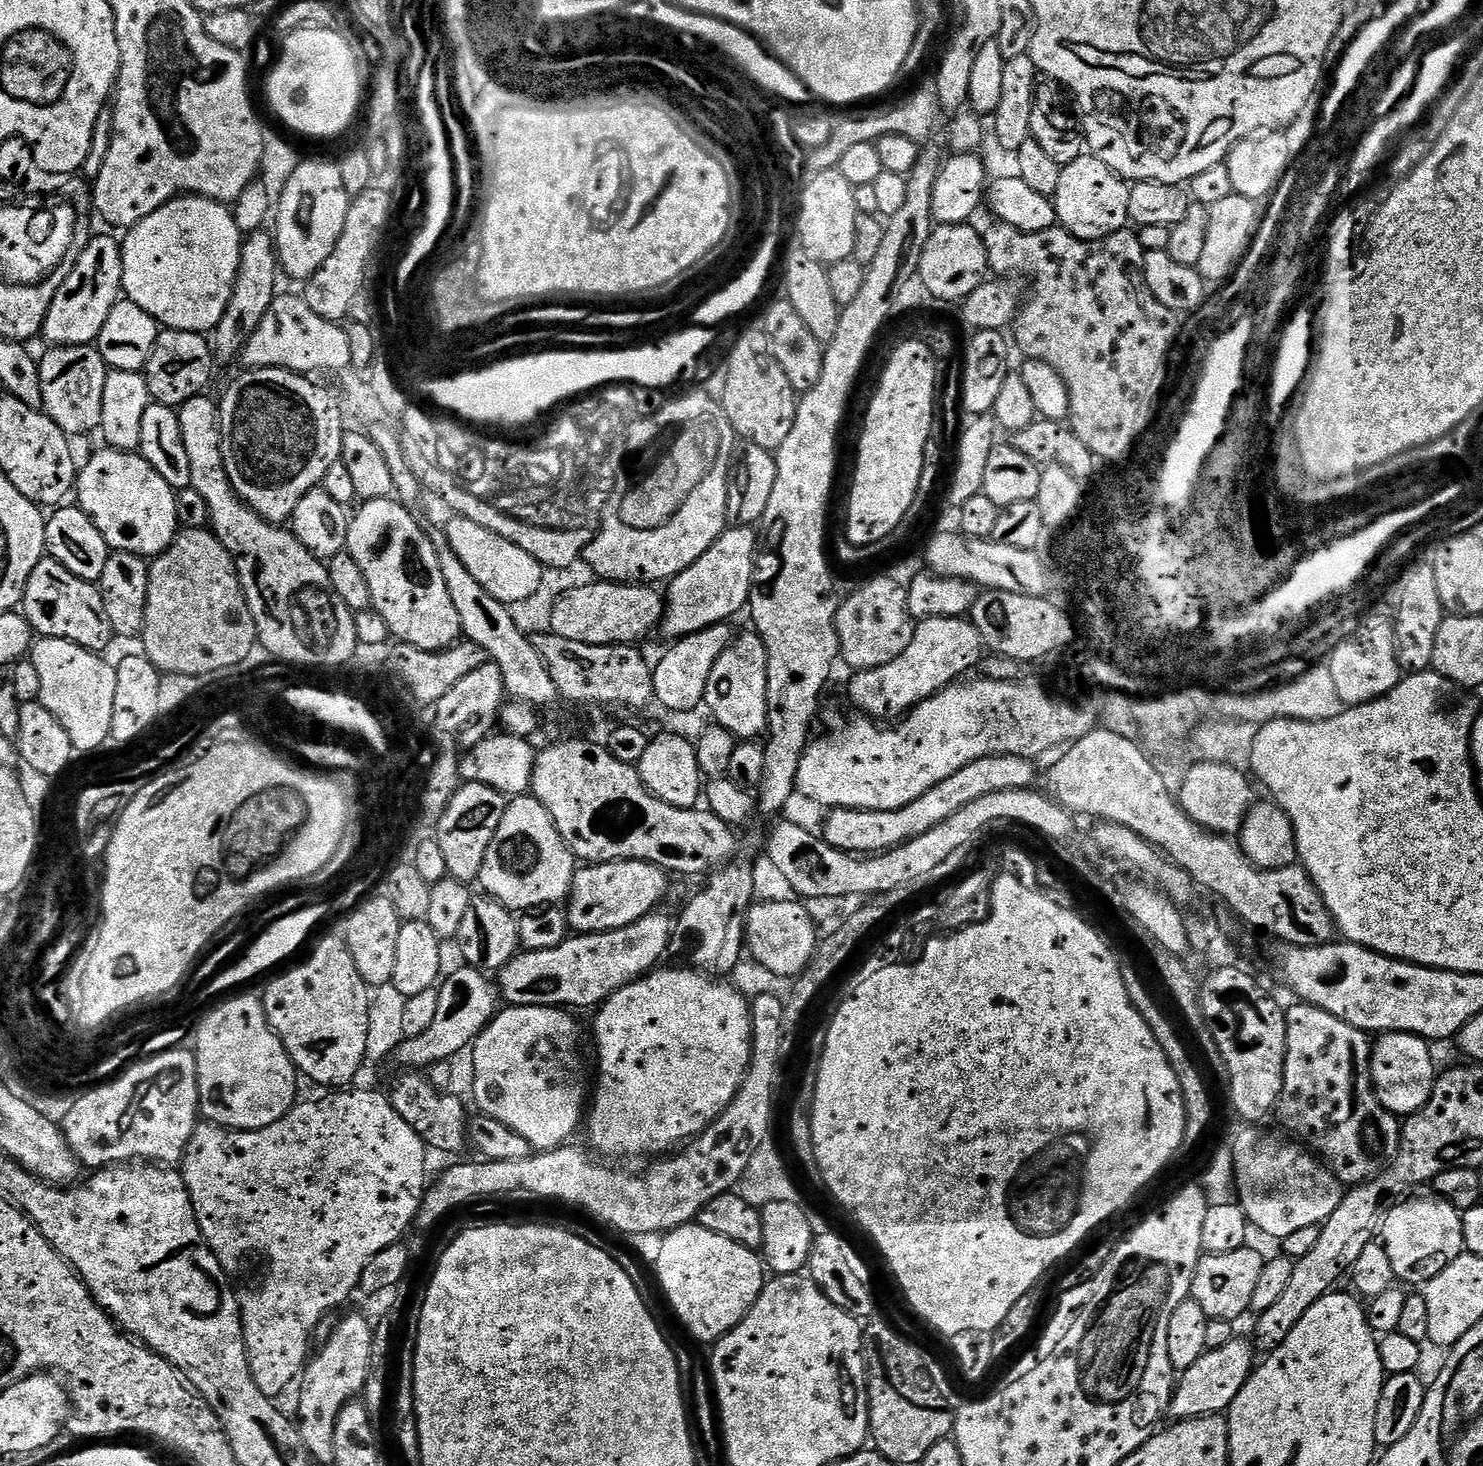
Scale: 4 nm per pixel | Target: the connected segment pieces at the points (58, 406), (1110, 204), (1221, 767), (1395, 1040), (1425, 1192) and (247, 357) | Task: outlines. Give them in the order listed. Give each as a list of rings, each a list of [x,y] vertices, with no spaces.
[[[91,344],[82,346],[55,346],[39,357],[42,378],[43,411],[70,438],[95,433],[102,422],[102,389],[106,386],[109,366],[102,358],[99,348]]]
[[[1091,154],[1079,156],[1074,162],[1063,165],[1054,203],[1059,227],[1074,234],[1074,238],[1105,240],[1110,234],[1125,231],[1130,224],[1129,181]]]
[[[1199,762],[1184,776],[1178,788],[1178,799],[1194,823],[1217,834],[1236,834],[1244,826],[1244,819],[1257,803],[1258,796],[1252,789],[1253,781],[1247,771],[1240,771],[1230,764]]]
[[[1385,1032],[1372,1046],[1372,1085],[1386,1110],[1395,1116],[1413,1116],[1422,1106],[1428,1104],[1432,1088],[1436,1084],[1438,1067],[1432,1061],[1429,1041],[1409,1032]]]
[[[1421,1186],[1397,1201],[1380,1231],[1380,1242],[1392,1262],[1397,1279],[1414,1279],[1416,1268],[1432,1258],[1444,1256],[1443,1259],[1449,1260],[1463,1255],[1466,1249],[1462,1226],[1461,1213],[1431,1187]]]
[[[280,294],[273,300],[272,305],[268,307],[266,314],[262,314],[262,322],[258,322],[258,330],[254,330],[254,334],[250,334],[250,342],[246,342],[242,353],[242,361],[243,360],[243,367],[248,370],[254,368],[286,368],[290,372],[299,372],[301,374],[313,374],[312,372],[336,372],[336,374],[340,374],[351,365],[351,348],[350,342],[347,340],[345,329],[341,327],[337,321],[327,320],[318,314],[314,314],[314,310],[310,310],[310,306],[305,302],[303,295],[284,296],[284,294]]]

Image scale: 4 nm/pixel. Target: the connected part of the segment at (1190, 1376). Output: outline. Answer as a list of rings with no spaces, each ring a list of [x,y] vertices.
[[[1229,1338],[1226,1346],[1221,1348],[1209,1348],[1194,1366],[1190,1366],[1179,1377],[1172,1394],[1170,1412],[1176,1420],[1189,1420],[1199,1416],[1215,1416],[1227,1413],[1228,1408],[1238,1398],[1238,1390],[1252,1375],[1254,1363],[1252,1364],[1252,1352],[1254,1348],[1251,1343],[1244,1340]]]

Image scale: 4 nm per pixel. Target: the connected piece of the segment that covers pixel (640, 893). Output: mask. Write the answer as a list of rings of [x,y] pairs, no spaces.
[[[615,860],[609,864],[593,864],[584,866],[577,871],[572,880],[572,890],[566,901],[568,926],[573,933],[609,932],[622,926],[630,926],[630,922],[638,922],[647,912],[653,911],[656,904],[668,890],[669,873],[657,864],[647,864],[645,860]]]

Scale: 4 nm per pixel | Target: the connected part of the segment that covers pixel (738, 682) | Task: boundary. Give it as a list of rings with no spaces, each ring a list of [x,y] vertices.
[[[747,630],[735,637],[714,662],[704,691],[705,709],[712,711],[711,719],[720,724],[740,742],[756,742],[768,730],[768,655],[762,638]]]

